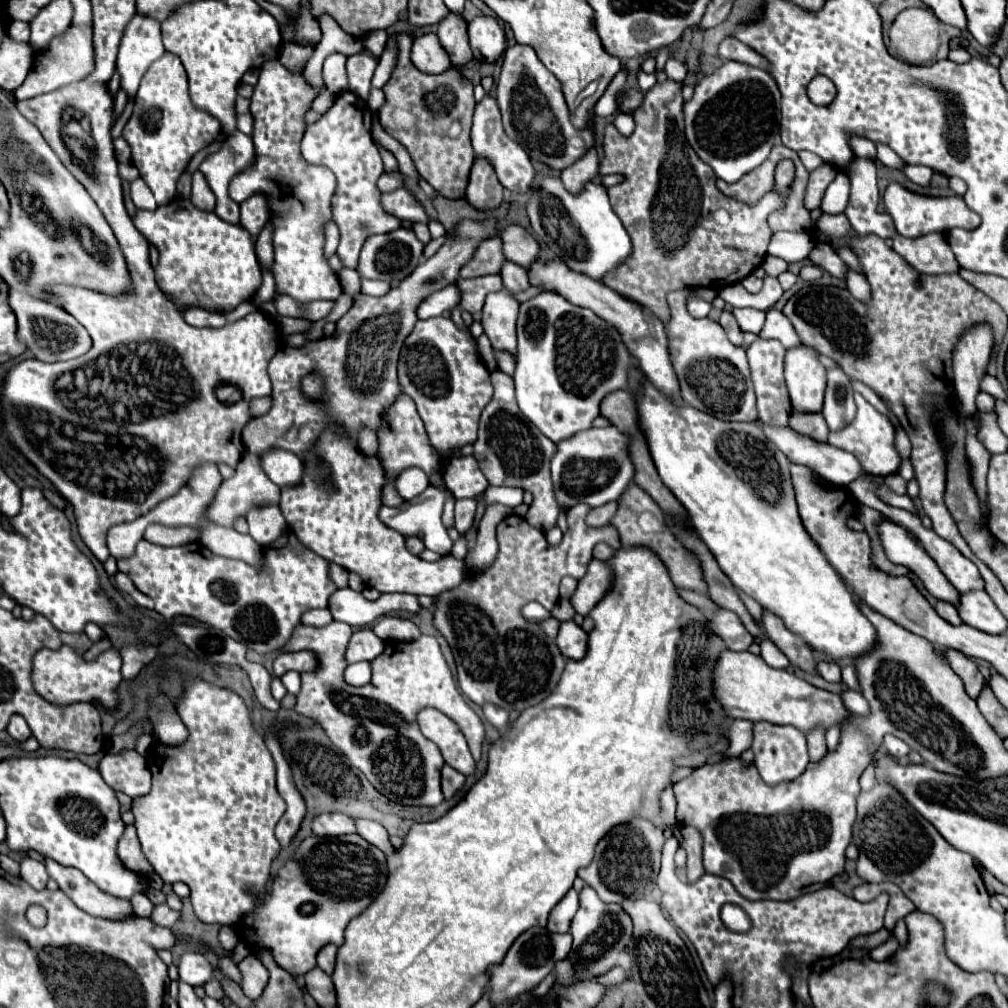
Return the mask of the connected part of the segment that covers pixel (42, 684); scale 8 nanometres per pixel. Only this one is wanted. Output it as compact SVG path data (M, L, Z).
M63 645L59 651L41 649L33 657L31 681L35 691L53 705L71 705L71 703L97 703L103 709L115 711L119 707L117 687L121 683L122 659L117 649L103 651L97 659L85 661L79 651L69 645Z

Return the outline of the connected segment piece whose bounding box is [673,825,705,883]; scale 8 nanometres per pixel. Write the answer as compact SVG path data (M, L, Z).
M675 825L673 833L675 833L679 845L687 851L687 877L689 877L689 883L695 883L705 873L703 865L701 865L701 849L703 849L701 833L697 833L697 829L685 827L685 825Z

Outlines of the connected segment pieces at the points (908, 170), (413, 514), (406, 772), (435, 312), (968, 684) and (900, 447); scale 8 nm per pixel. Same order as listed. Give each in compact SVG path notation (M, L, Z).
M907 165L903 169L903 175L909 181L913 181L913 183L917 183L921 187L927 187L929 181L931 181L931 169L929 167L923 167L923 165Z
M429 485L419 497L415 497L407 503L401 503L399 507L381 507L379 517L387 527L393 527L403 537L419 537L427 549L441 553L441 555L449 555L451 553L451 539L449 539L447 529L441 519L443 501L445 501L445 493L441 489Z
M331 621L325 627L309 627L303 623L297 625L283 651L311 651L319 665L311 673L301 673L301 691L297 693L295 711L317 721L325 729L331 743L339 747L351 765L361 769L369 783L387 799L403 805L439 805L443 801L439 783L443 755L435 743L423 737L415 723L415 715L423 707L443 711L459 723L459 729L471 743L471 737L475 737L473 751L479 751L479 757L485 737L481 719L471 707L467 707L465 699L457 691L435 637L421 635L409 643L387 643L385 651L371 661L373 679L365 687L353 687L343 679L349 637L351 627L339 621Z
M447 285L445 289L431 293L427 297L427 301L423 301L417 307L417 317L419 319L431 319L431 317L439 317L443 313L447 313L449 309L459 305L459 289L455 285Z
M945 651L945 655L947 655L947 661L949 661L951 669L961 677L961 681L965 685L965 693L971 699L977 699L981 695L981 689L985 687L985 679L979 673L977 665L959 651Z
M901 427L897 431L897 435L895 435L895 447L897 447L897 451L899 451L901 457L909 457L911 443L909 443L909 439L907 439L907 435L905 435L905 431Z

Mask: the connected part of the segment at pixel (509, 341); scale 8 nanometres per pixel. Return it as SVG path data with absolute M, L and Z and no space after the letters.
M505 289L487 295L481 325L485 335L489 337L493 349L507 351L509 355L517 355L517 337L515 337L515 321L519 313L519 303Z

